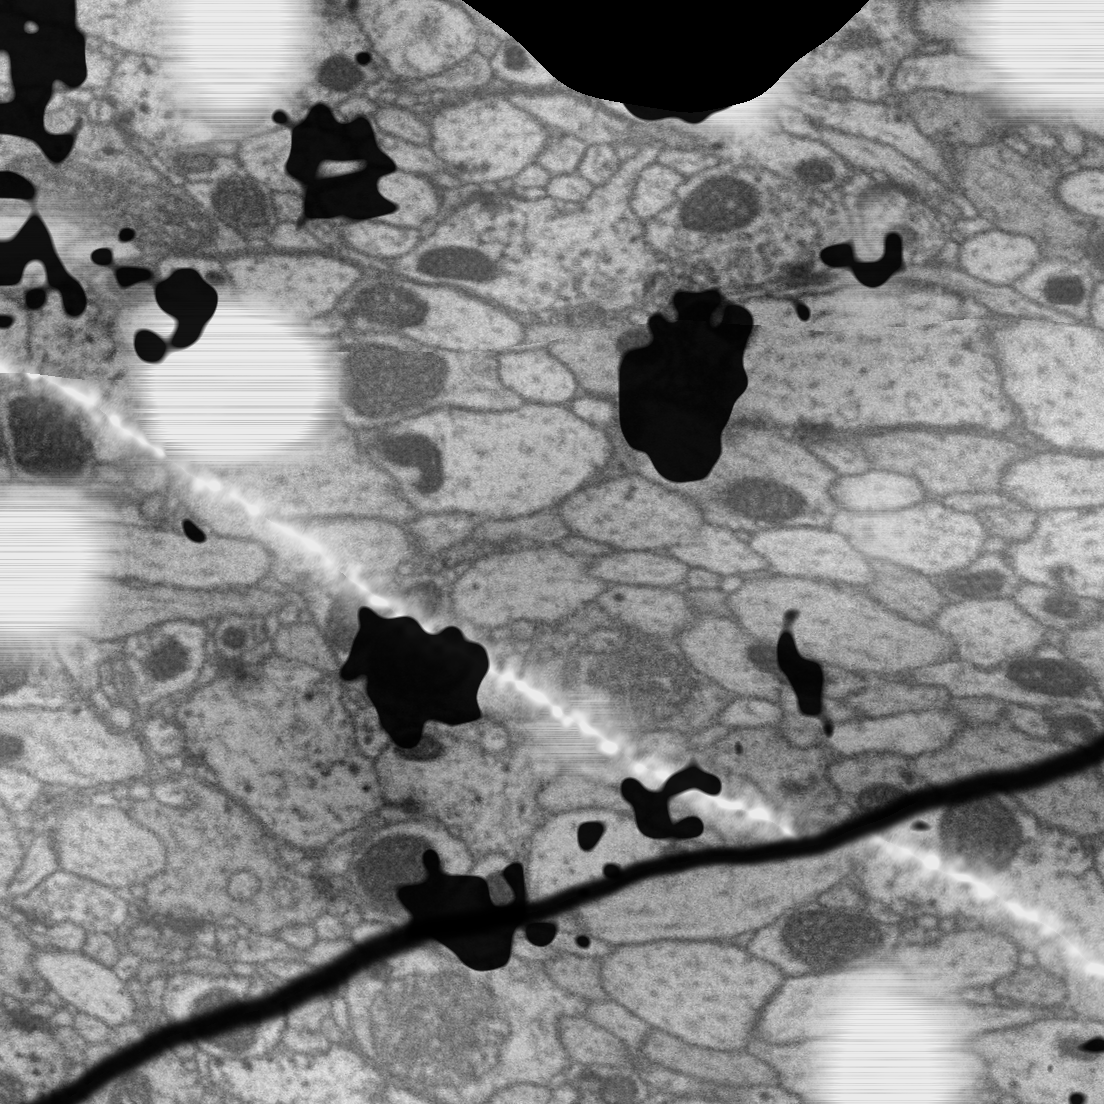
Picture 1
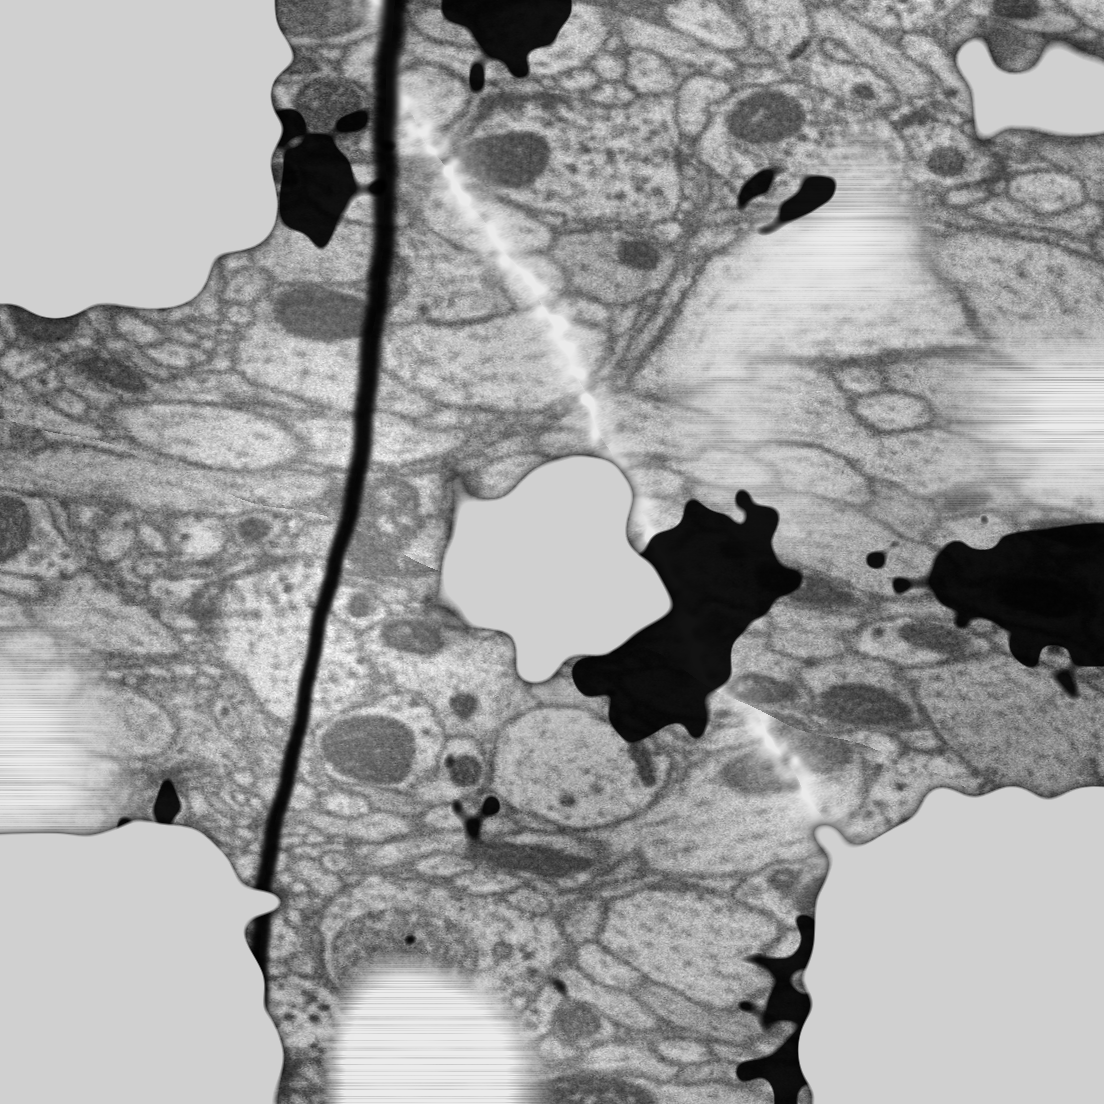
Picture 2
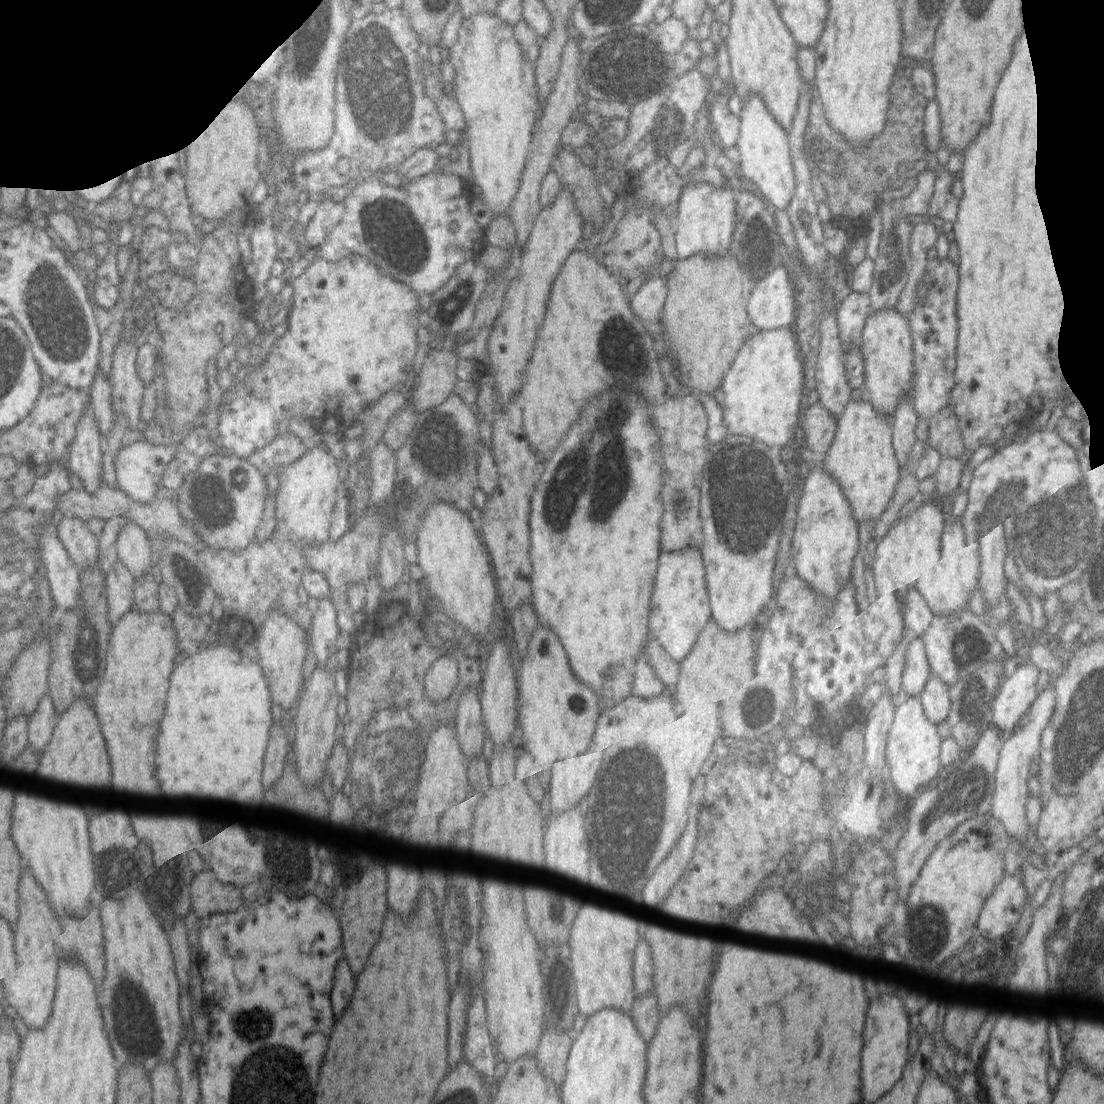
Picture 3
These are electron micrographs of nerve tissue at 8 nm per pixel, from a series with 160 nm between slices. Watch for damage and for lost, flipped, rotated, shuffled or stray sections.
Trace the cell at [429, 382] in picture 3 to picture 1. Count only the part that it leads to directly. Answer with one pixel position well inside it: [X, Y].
[301, 642]

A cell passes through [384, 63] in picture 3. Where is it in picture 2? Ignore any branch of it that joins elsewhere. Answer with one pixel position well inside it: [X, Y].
[6, 530]

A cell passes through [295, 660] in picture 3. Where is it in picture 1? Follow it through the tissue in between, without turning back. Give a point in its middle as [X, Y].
[572, 792]

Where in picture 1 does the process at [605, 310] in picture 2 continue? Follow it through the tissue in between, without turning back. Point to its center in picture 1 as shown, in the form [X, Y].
[599, 412]

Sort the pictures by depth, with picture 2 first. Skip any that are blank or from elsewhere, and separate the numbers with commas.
2, 1, 3

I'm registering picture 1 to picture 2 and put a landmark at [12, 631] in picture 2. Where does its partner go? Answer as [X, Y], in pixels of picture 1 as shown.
[19, 770]

